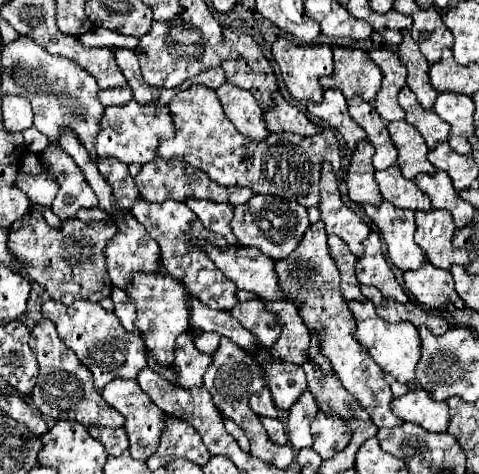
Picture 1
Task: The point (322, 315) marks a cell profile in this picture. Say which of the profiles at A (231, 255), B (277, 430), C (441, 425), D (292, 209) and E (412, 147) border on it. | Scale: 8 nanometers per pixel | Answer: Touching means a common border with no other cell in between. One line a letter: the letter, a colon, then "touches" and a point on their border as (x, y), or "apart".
A: touches (278, 281)
B: apart
C: touches (394, 413)
D: touches (295, 248)
E: apart

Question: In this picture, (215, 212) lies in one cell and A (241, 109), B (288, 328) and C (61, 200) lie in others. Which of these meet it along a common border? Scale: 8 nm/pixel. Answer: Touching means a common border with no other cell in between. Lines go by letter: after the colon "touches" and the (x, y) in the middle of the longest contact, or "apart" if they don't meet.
A: apart
B: apart
C: apart

